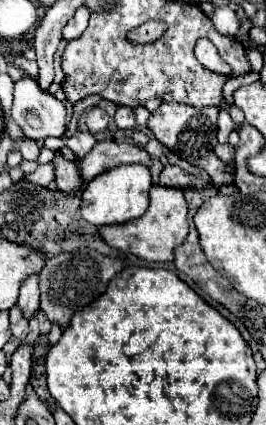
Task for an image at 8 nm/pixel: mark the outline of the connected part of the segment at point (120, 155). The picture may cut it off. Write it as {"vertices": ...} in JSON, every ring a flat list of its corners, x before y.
{"vertices":[[99,142,93,150,79,160,79,172,83,182,93,180,97,174,123,166,123,164,151,164,149,154,135,144,119,144,119,142]]}

